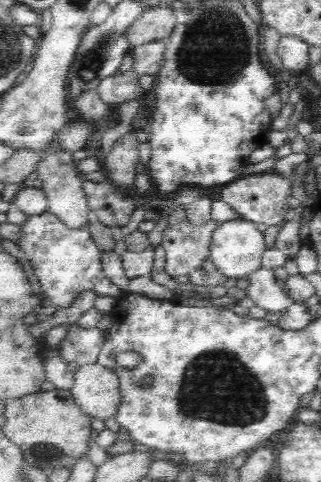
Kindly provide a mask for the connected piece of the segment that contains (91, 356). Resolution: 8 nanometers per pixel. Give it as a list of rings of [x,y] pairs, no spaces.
[[[79,322],[67,324],[67,334],[61,345],[56,349],[61,359],[70,367],[73,365],[73,372],[81,366],[89,366],[98,363],[98,357],[106,340],[105,332],[98,327],[85,328]]]

